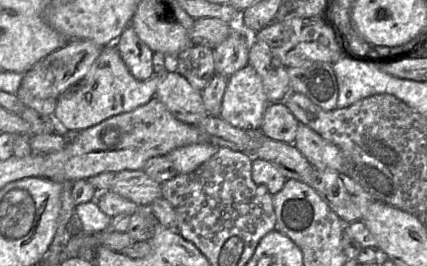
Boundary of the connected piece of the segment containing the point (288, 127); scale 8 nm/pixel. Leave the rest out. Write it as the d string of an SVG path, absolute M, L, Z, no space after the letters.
M283 102L270 103L264 112L260 131L266 137L293 144L299 122Z

